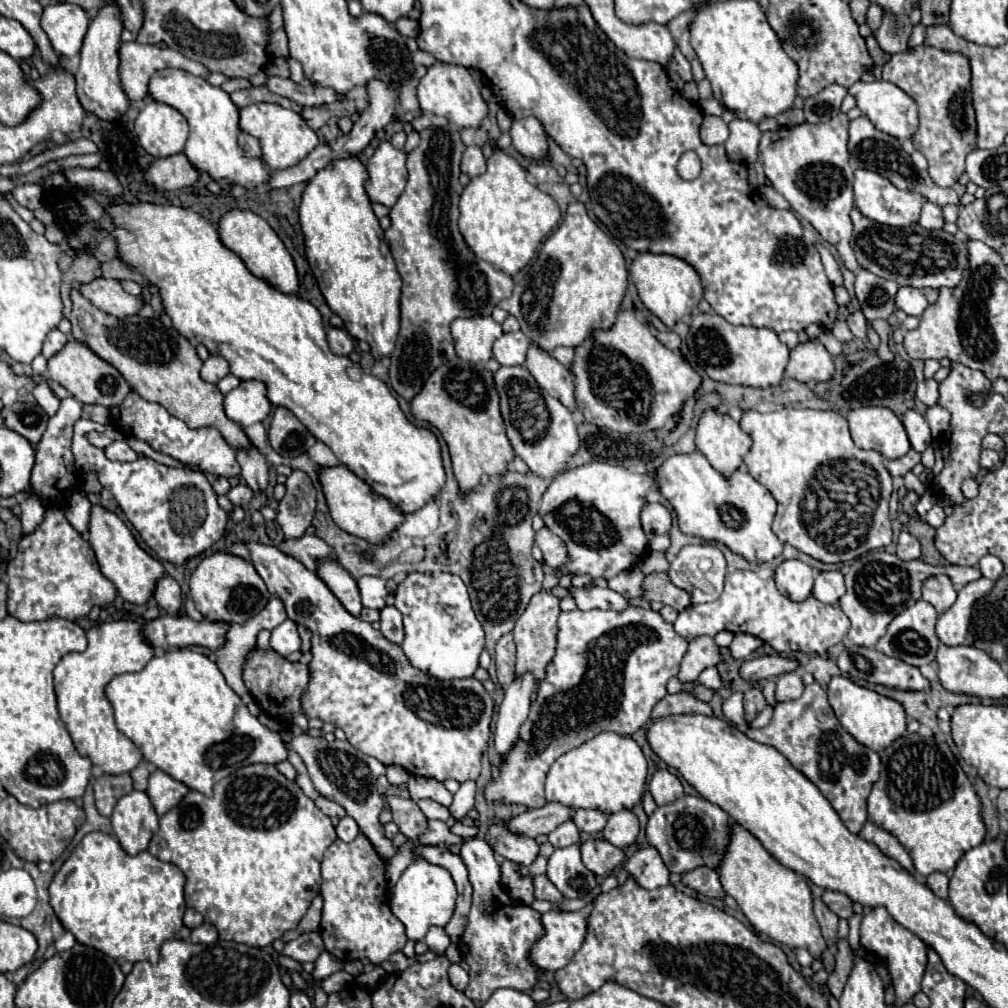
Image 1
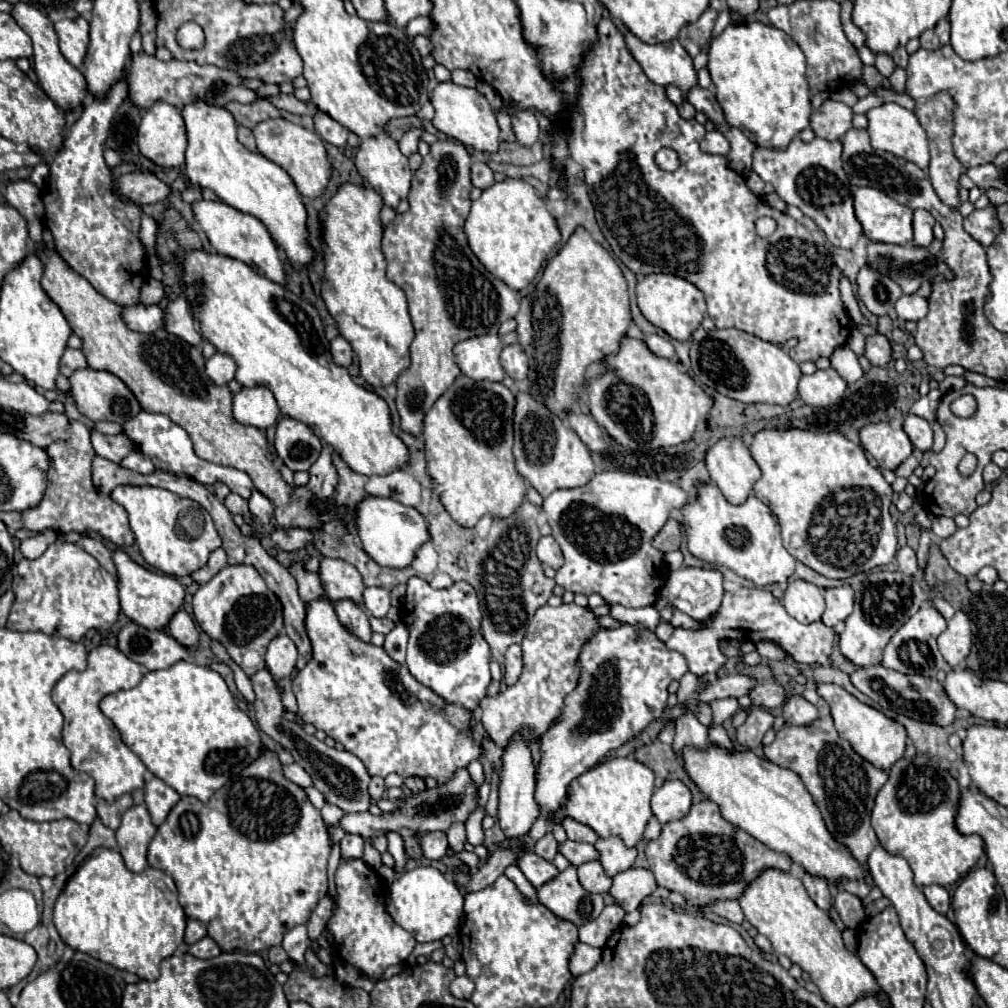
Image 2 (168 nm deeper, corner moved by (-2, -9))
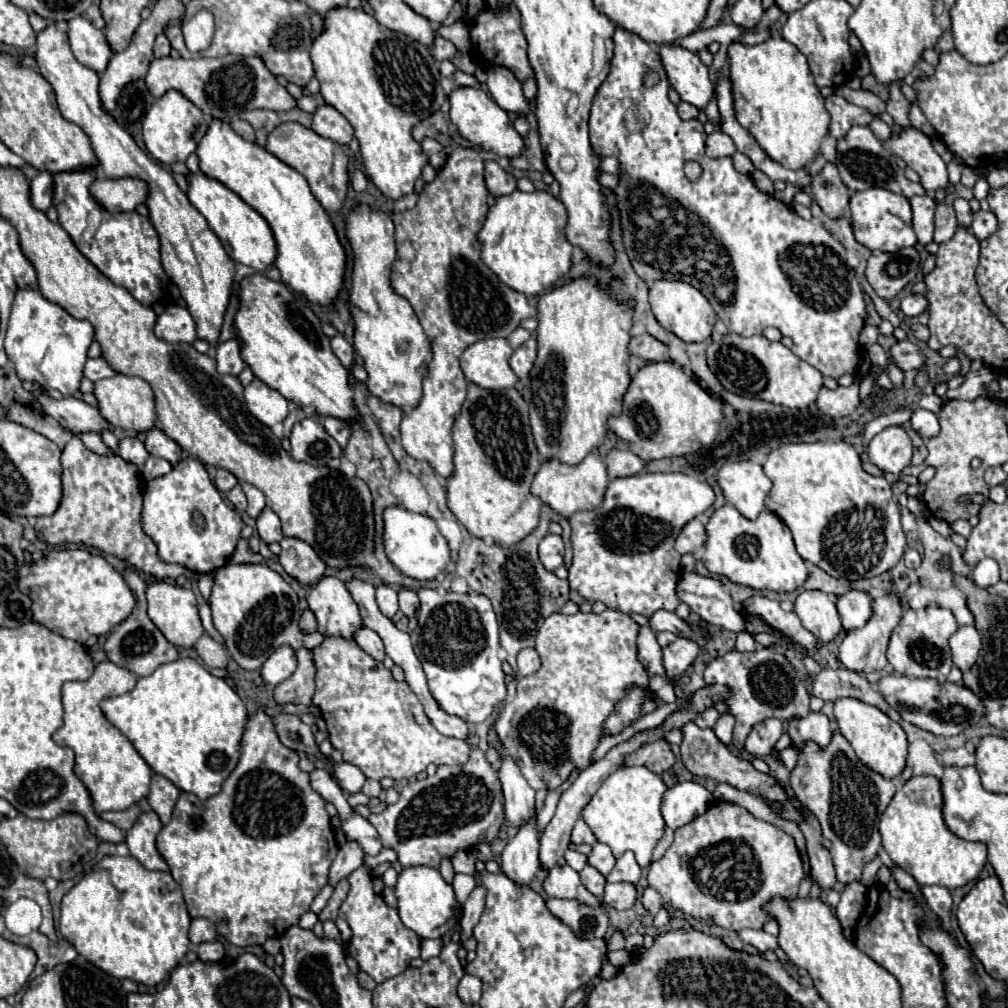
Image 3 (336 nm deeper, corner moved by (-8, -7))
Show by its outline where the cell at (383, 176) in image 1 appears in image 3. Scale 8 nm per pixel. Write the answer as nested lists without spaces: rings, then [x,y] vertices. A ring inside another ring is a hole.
[[[331,9],[325,17],[323,33],[313,41],[311,61],[315,67],[315,77],[321,83],[321,95],[325,103],[333,105],[341,115],[345,115],[355,129],[365,175],[389,199],[399,199],[413,193],[415,179],[421,175],[421,169],[427,163],[427,155],[411,135],[411,129],[421,121],[415,111],[425,111],[425,117],[429,117],[447,99],[445,91],[439,85],[439,67],[429,47],[409,39],[403,33],[395,33],[379,25],[371,15],[363,11]]]

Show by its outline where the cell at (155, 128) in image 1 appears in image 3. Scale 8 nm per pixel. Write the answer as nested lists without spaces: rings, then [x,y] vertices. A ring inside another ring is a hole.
[[[171,89],[163,97],[159,97],[155,105],[147,111],[147,117],[143,121],[143,141],[147,151],[157,161],[165,165],[173,165],[175,161],[185,161],[197,149],[197,143],[207,133],[207,127],[209,127],[209,121],[203,115],[203,111],[195,109],[195,105],[191,105],[191,101],[183,97],[183,93]]]

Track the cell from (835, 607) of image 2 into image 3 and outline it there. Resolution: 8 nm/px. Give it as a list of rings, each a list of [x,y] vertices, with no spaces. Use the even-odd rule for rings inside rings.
[[[847,591],[837,599],[837,611],[847,631],[863,627],[873,613],[873,601],[865,591]]]

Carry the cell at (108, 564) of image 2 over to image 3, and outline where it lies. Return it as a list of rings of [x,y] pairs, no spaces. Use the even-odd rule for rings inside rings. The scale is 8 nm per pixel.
[[[127,571],[127,573],[125,573],[125,581],[127,581],[127,585],[131,587],[133,595],[137,597],[137,605],[135,605],[133,613],[131,613],[121,625],[117,625],[117,627],[109,633],[109,637],[107,637],[105,645],[103,645],[103,651],[105,651],[105,655],[107,655],[107,659],[109,659],[111,663],[115,663],[115,665],[119,665],[119,667],[123,667],[123,669],[129,669],[131,673],[135,673],[135,675],[139,675],[139,677],[147,677],[147,675],[151,675],[159,665],[175,661],[175,659],[177,659],[177,647],[171,645],[171,643],[163,637],[163,633],[153,625],[153,621],[147,617],[147,599],[145,599],[147,583],[145,583],[137,573],[133,573],[133,571]]]

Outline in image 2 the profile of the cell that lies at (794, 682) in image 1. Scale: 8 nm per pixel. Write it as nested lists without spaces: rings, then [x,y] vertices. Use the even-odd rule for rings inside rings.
[[[791,693],[787,695],[783,705],[783,717],[785,717],[785,723],[789,725],[809,725],[819,717],[819,713],[817,713],[817,707],[809,703],[803,695]]]

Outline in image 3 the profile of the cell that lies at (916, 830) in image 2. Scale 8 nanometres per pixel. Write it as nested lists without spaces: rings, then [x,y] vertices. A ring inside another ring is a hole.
[[[911,777],[895,793],[889,807],[881,815],[879,833],[883,849],[889,853],[891,861],[907,871],[921,887],[941,885],[957,889],[979,877],[987,861],[987,847],[983,843],[963,841],[953,835],[943,821],[941,805],[943,797],[937,777]]]

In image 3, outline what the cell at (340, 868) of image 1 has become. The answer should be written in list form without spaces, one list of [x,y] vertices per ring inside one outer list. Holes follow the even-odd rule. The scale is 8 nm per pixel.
[[[365,867],[355,869],[347,879],[351,883],[351,889],[349,889],[347,899],[339,907],[339,917],[343,921],[347,921],[353,931],[351,941],[349,941],[349,953],[357,961],[361,971],[369,973],[377,983],[383,983],[383,981],[403,973],[409,967],[411,959],[419,957],[421,939],[417,937],[415,931],[407,929],[401,923],[397,909],[389,907],[383,901],[383,897],[375,895],[371,875]]]

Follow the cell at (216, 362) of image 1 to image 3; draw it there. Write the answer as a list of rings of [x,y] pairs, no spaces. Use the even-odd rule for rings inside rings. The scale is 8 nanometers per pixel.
[[[229,339],[217,347],[217,371],[221,375],[233,375],[237,377],[247,363],[241,357],[241,341],[239,339]]]

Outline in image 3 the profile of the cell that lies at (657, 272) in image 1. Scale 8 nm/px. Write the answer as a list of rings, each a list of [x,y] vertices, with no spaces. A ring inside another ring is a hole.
[[[655,281],[653,287],[649,289],[649,303],[653,309],[653,315],[661,323],[663,329],[675,333],[681,341],[687,343],[699,343],[707,341],[711,337],[713,325],[717,321],[717,313],[713,311],[711,303],[703,293],[689,283],[683,281]]]

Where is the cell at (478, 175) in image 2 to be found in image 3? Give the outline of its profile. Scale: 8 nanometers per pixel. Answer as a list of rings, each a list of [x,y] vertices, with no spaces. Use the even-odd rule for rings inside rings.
[[[485,161],[485,183],[493,197],[503,197],[517,189],[515,175],[501,169],[495,161]]]

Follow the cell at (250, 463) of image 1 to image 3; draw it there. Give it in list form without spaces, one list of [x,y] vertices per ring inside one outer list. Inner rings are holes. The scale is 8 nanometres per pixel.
[[[265,509],[261,513],[261,517],[257,519],[257,533],[259,537],[269,545],[269,543],[279,543],[283,539],[283,533],[281,533],[281,521],[279,517],[271,511],[271,509]]]

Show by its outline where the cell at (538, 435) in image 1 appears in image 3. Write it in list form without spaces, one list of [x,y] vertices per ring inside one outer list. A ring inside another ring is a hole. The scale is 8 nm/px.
[[[589,453],[585,461],[577,467],[563,465],[559,461],[545,461],[533,479],[531,493],[537,495],[545,505],[549,505],[557,515],[569,519],[575,511],[593,511],[603,503],[603,493],[609,485],[605,463],[599,455]]]

